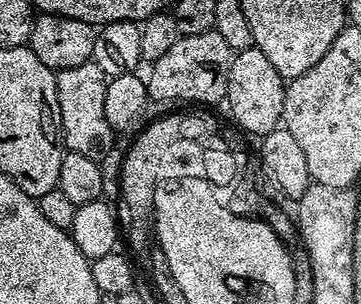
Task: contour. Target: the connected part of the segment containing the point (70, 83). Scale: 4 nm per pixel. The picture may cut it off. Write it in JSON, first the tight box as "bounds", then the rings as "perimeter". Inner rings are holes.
{"bounds":[55,61,113,161],"perimeter":[[[94,61],[55,72],[59,106],[57,114],[64,148],[100,161],[106,160],[106,155],[110,153],[113,138],[109,121],[105,121],[105,89],[108,78]]]}

